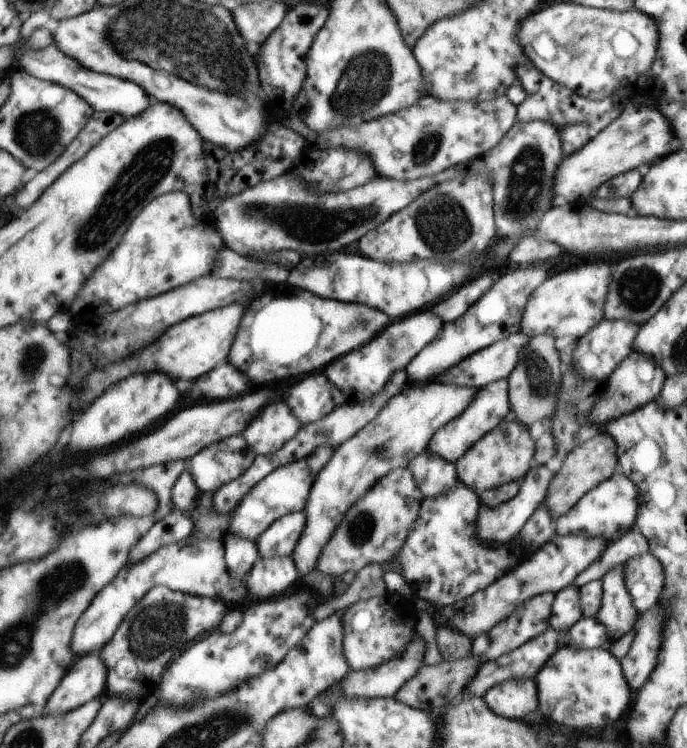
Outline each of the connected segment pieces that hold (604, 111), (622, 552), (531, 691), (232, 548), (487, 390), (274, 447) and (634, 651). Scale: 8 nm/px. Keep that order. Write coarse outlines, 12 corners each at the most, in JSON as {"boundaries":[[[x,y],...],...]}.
{"boundaries":[[[531,64],[514,67],[526,94],[516,124],[581,123],[592,138],[625,106],[580,97]],[[637,526],[609,542],[574,578],[578,588],[647,550]],[[511,679],[483,696],[496,715],[523,720],[538,710],[537,684]],[[222,540],[231,578],[243,582],[258,558],[257,542]],[[509,386],[478,388],[468,408],[437,430],[429,455],[454,463],[499,425]],[[267,404],[241,434],[255,456],[277,452],[301,422]],[[659,604],[638,615],[633,641],[618,659],[635,692],[654,669],[660,641]]]}

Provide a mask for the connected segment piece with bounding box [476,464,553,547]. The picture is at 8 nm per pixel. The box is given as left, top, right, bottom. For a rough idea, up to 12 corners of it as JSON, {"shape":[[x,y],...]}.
{"shape":[[536,464],[512,499],[481,503],[476,535],[513,540],[544,502],[553,473]]}

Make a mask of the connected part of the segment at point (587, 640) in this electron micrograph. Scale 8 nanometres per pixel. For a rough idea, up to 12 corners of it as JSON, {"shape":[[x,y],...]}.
{"shape":[[582,617],[565,634],[565,643],[580,649],[611,643],[594,618]]}

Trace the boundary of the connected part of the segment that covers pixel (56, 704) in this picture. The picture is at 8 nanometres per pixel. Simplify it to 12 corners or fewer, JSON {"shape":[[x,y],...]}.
{"shape":[[101,654],[69,668],[42,715],[71,713],[108,694]]}

